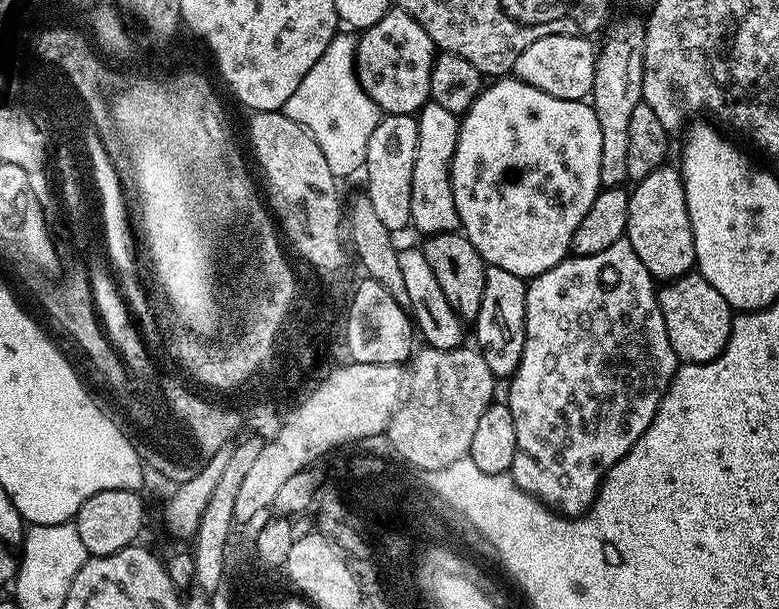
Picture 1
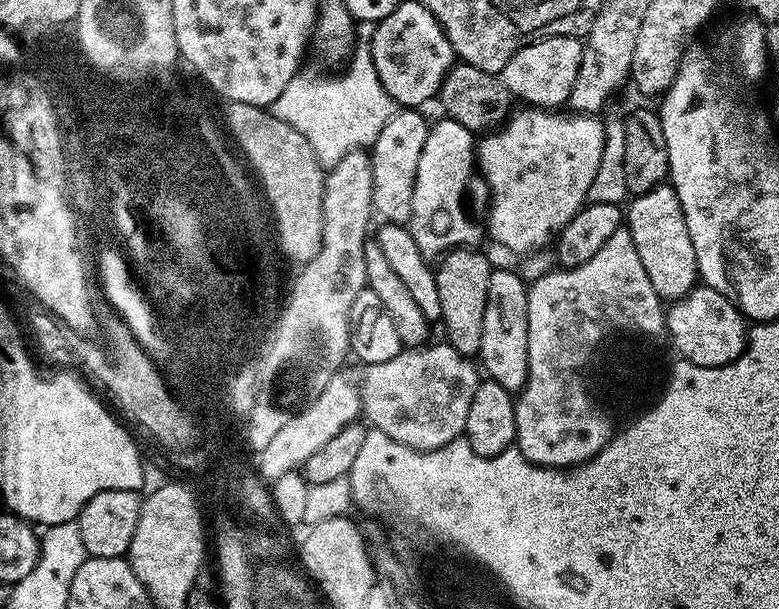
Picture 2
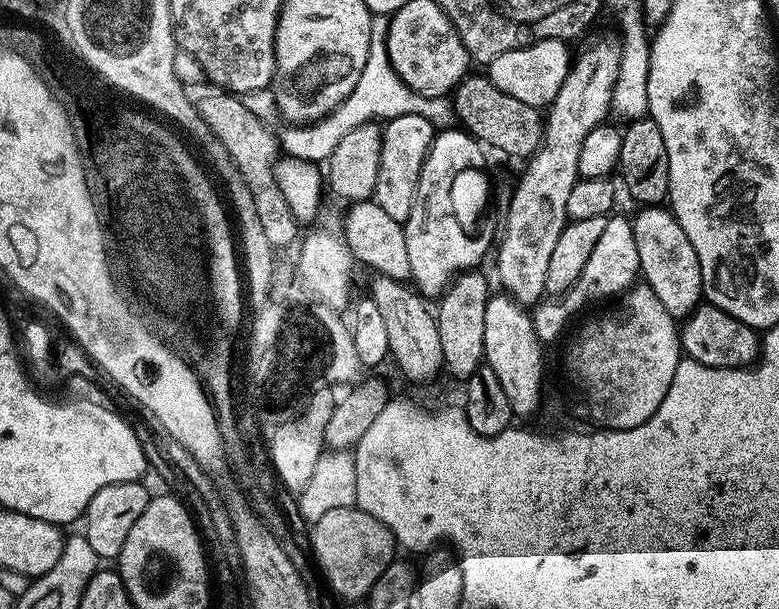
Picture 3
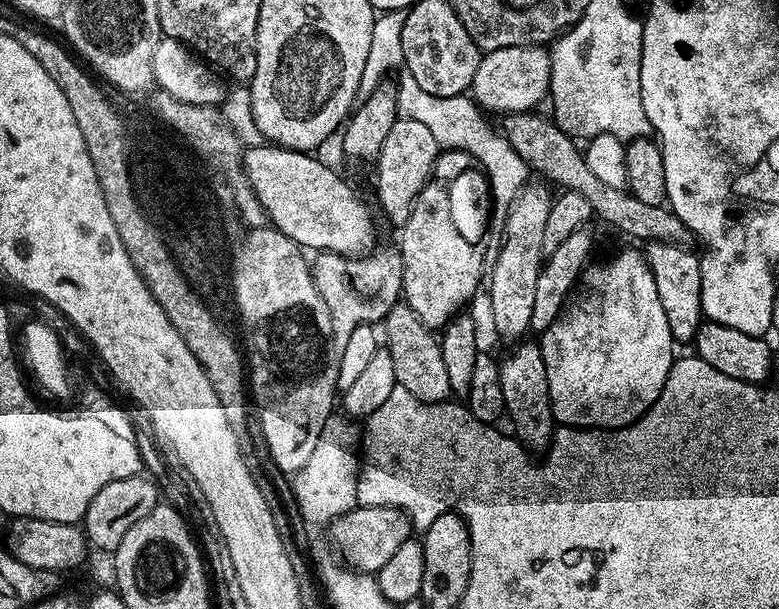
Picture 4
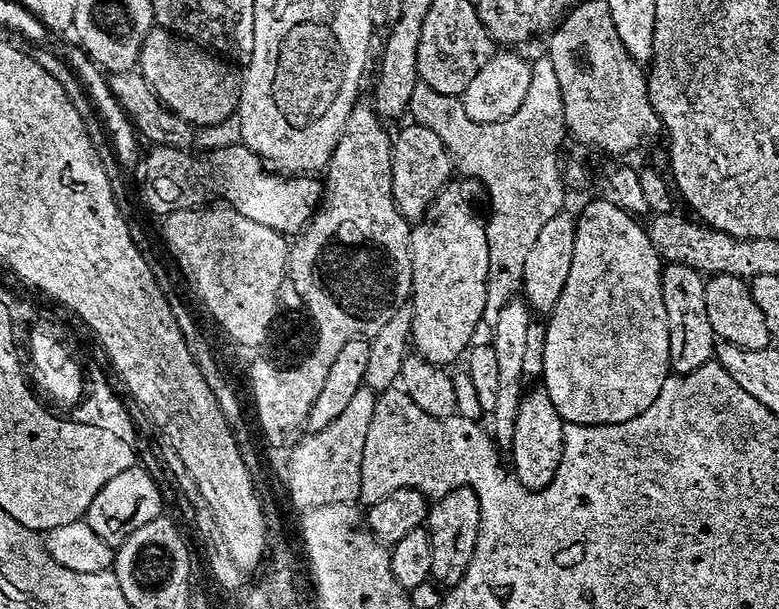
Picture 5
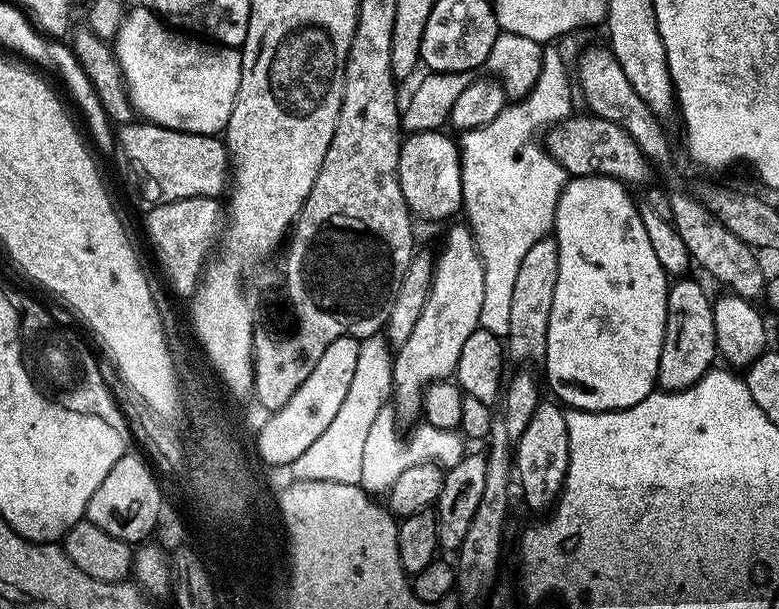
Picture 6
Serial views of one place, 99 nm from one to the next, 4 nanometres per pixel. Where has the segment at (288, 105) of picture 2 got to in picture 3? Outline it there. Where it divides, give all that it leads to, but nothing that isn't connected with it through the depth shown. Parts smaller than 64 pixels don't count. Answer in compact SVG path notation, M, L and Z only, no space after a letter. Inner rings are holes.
M373 15L370 26L370 54L366 58L362 78L358 78L358 86L354 86L354 90L350 90L350 94L330 115L299 127L298 132L304 135L306 143L312 144L313 150L320 155L321 161L328 161L330 154L334 154L334 146L338 146L338 142L342 142L342 138L346 138L346 134L350 134L350 130L354 130L354 126L387 122L402 114L421 114L436 124L448 117L449 119L453 117L454 109L447 97L426 98L422 94L410 91L398 78L398 74L392 69L392 63L386 50L388 21L388 16Z

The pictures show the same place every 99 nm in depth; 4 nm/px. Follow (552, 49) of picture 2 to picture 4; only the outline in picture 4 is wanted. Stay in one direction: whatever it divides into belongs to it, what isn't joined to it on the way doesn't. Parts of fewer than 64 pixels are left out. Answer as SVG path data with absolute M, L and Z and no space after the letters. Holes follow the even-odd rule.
M539 44L510 46L485 52L478 62L478 70L474 70L470 96L481 109L488 112L531 112L543 96L545 99L549 95L551 69L552 58L549 49Z

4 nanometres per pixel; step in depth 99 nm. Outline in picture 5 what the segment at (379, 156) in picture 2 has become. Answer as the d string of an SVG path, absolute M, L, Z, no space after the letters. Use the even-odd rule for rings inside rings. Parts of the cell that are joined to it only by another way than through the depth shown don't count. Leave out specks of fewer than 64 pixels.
M409 122L400 133L395 133L392 141L392 196L400 207L400 215L409 222L416 222L427 212L429 204L445 191L448 179L454 175L454 163L447 146L441 138L422 124Z

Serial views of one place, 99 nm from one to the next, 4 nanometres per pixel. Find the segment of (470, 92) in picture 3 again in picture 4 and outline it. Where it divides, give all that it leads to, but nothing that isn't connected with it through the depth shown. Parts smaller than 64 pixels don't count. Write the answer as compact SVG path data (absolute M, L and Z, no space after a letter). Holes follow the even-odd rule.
M539 111L510 112L503 117L504 128L502 135L510 142L510 146L533 169L542 172L549 181L557 180L561 189L582 194L592 206L592 211L597 217L601 216L612 228L633 236L643 242L666 242L677 244L683 248L693 243L692 232L672 213L671 208L660 205L651 205L642 202L631 191L615 188L613 184L601 182L586 166L584 152L576 149L576 144L571 140L569 133L560 128L555 119L539 116Z

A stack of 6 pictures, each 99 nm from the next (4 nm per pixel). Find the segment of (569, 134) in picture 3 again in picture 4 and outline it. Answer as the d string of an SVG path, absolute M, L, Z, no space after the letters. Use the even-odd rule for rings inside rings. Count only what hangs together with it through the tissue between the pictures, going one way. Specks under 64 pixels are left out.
M529 182L512 199L508 215L502 221L504 234L500 241L500 253L490 266L492 281L488 284L488 304L492 307L492 324L502 339L511 342L529 335L530 314L534 310L534 294L538 290L538 274L546 259L544 235L554 192L547 188L547 183L544 184Z

